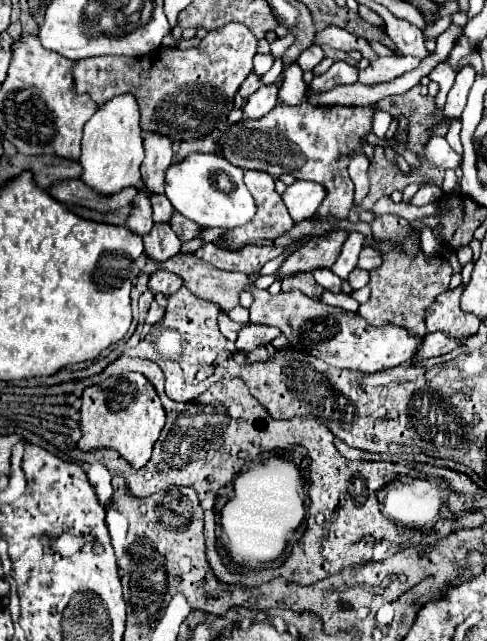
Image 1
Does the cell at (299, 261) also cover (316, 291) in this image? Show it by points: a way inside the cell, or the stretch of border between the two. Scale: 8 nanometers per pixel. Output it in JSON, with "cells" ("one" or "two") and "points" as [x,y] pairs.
{"cells":"two","points":[[282,279],[284,279],[286,276],[296,275],[300,272],[312,273]]}

